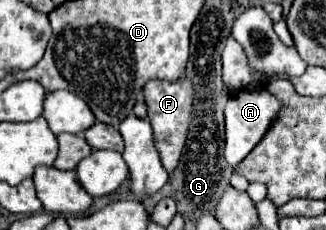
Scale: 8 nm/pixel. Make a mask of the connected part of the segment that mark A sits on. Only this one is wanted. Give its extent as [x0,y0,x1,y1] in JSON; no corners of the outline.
[225,90,283,166]

